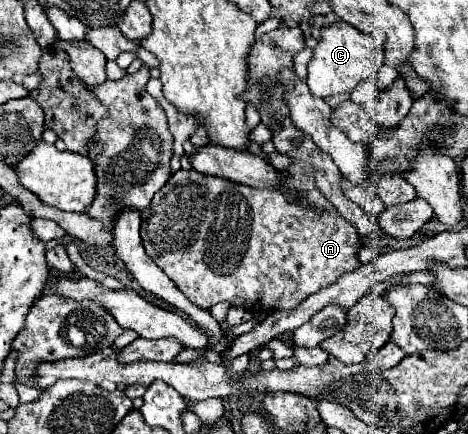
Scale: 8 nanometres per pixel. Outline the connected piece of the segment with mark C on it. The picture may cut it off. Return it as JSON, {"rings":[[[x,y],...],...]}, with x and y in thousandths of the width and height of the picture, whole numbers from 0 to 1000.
{"rings":[[[718,51],[688,65],[688,92],[671,111],[671,134],[658,147],[654,194],[671,221],[701,226],[735,212],[752,212],[769,189],[795,184],[808,157],[821,147],[821,101],[812,88],[791,83],[744,51]]]}

